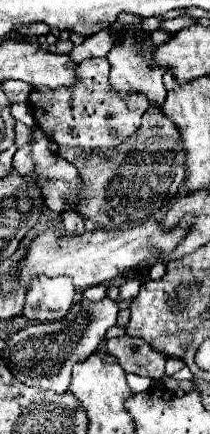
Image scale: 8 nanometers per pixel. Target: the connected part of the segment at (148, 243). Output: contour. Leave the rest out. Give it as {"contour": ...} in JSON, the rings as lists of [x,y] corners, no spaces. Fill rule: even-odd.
{"contour":[[[188,216],[172,232],[164,232],[160,228],[160,222],[146,220],[146,222],[140,222],[140,224],[132,226],[132,228],[126,228],[126,230],[118,230],[118,228],[114,228],[114,230],[102,230],[102,228],[98,228],[92,234],[90,232],[84,232],[82,236],[64,236],[62,230],[58,230],[58,228],[52,226],[46,232],[42,232],[30,244],[30,248],[26,250],[26,268],[22,268],[22,274],[20,274],[22,284],[28,286],[30,284],[30,278],[38,276],[38,274],[44,274],[44,276],[50,276],[50,278],[54,278],[54,276],[68,276],[68,278],[72,278],[72,282],[74,282],[74,286],[78,290],[84,290],[84,288],[90,288],[90,286],[108,282],[108,280],[112,280],[116,276],[122,276],[122,274],[130,272],[140,262],[154,264],[154,260],[158,260],[162,254],[170,254],[170,250],[174,250],[174,246],[178,246],[178,242],[184,238],[184,234],[192,226],[192,222],[194,222],[194,216]]]}

